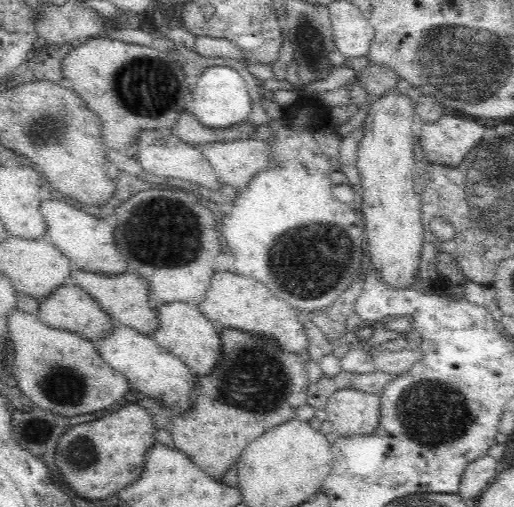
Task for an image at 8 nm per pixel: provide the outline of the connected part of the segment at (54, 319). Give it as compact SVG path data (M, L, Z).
M69 283L57 287L48 298L40 300L35 315L51 328L68 330L70 333L77 333L81 338L91 339L94 342L117 327L115 320L103 312L103 309L86 290Z

